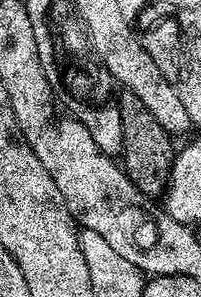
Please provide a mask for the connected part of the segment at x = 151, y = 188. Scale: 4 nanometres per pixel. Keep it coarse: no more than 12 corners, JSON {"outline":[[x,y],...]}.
{"outline":[[132,92],[116,105],[121,165],[140,192],[161,195],[175,139]]}

